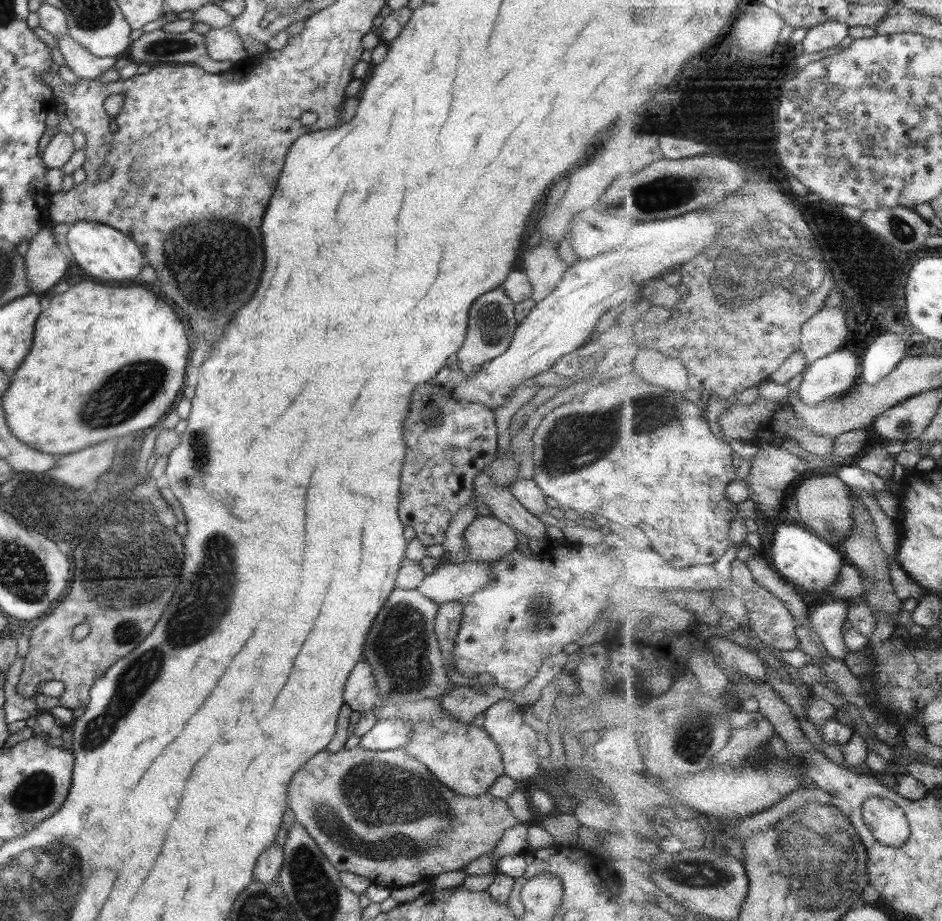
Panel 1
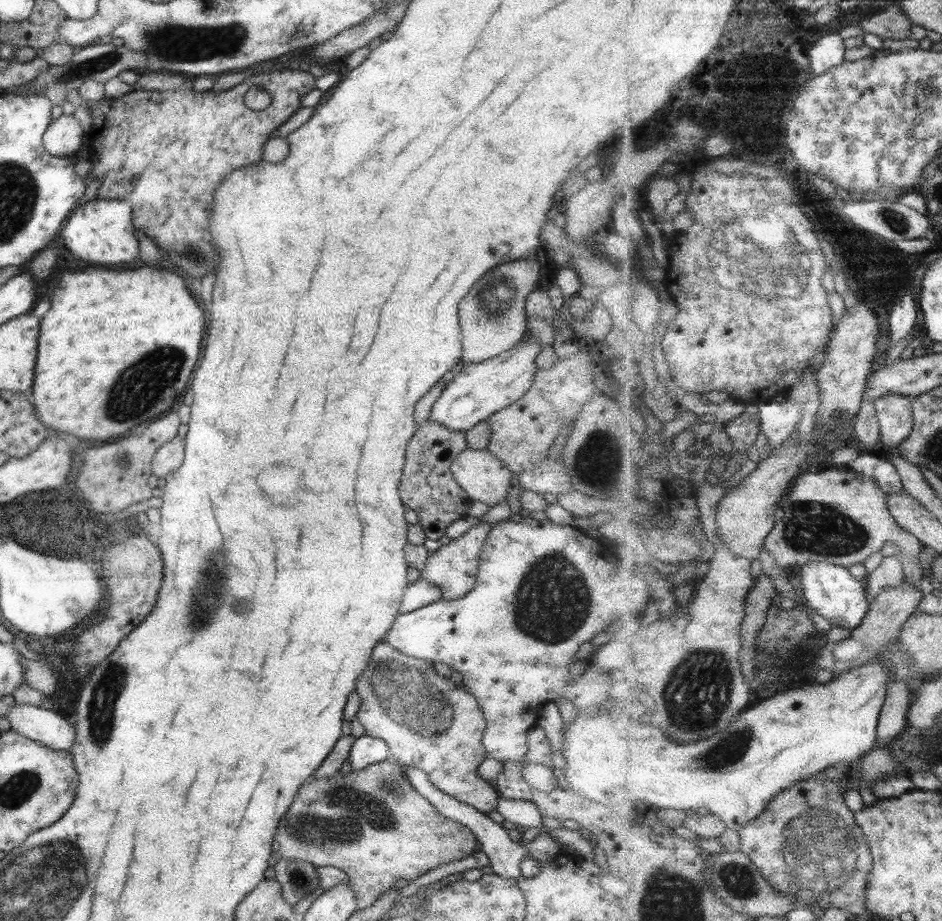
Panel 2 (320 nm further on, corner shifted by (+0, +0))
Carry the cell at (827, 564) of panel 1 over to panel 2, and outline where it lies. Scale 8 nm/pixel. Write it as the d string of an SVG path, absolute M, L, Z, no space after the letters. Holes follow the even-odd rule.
M808 562L799 572L806 604L831 623L842 623L852 631L864 622L870 609L868 590L847 567L831 562Z

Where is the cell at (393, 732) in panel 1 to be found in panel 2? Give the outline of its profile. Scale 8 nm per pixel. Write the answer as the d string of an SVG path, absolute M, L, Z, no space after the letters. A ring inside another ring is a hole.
M363 735L358 736L348 752L348 763L353 771L384 761L390 752L382 740Z

